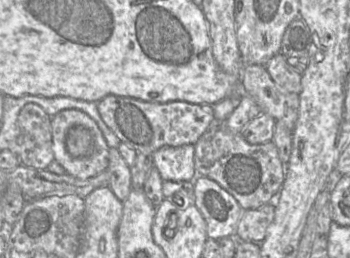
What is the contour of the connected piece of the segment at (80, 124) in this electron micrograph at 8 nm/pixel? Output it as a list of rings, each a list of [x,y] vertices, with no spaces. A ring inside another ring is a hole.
[[[66,109],[51,117],[52,148],[54,160],[65,170],[66,174],[86,180],[105,171],[109,164],[109,147],[97,123],[85,112]]]

